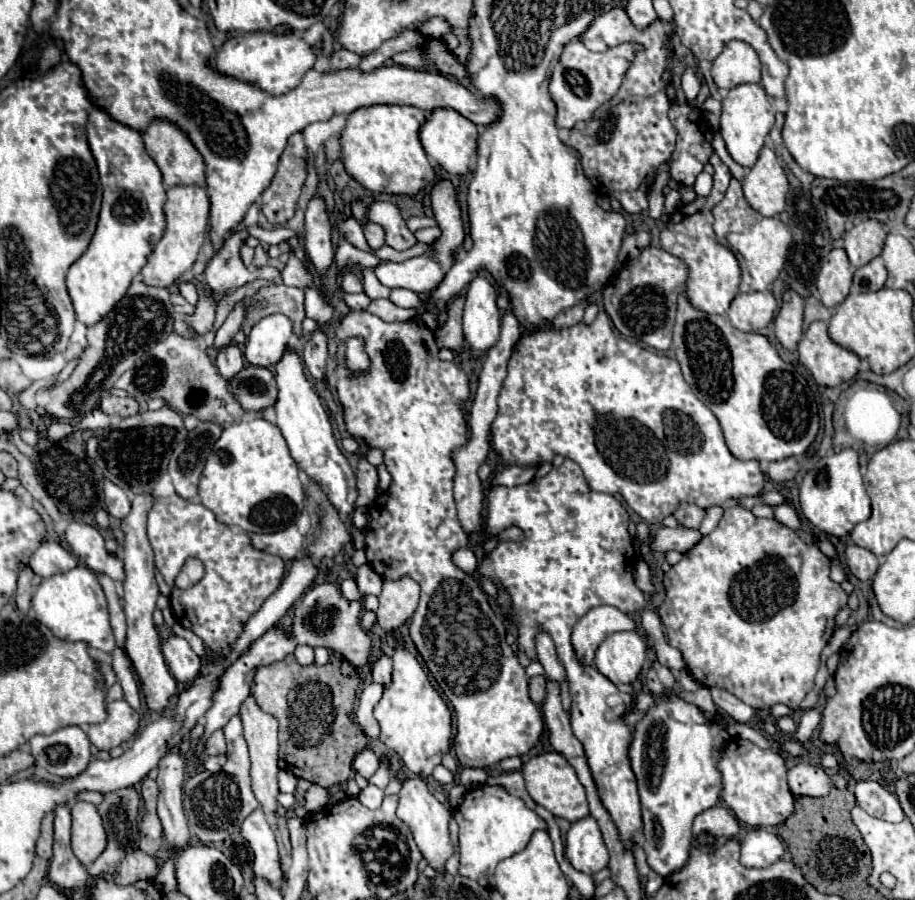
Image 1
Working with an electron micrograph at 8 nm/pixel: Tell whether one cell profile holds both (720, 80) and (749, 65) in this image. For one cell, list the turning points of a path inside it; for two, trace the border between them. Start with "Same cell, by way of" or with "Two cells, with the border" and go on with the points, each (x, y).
Same cell, by way of (738, 67)

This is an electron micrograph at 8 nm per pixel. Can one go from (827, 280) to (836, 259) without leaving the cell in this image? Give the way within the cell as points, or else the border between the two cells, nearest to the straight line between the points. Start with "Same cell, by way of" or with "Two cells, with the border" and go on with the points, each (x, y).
Same cell, by way of (839, 272)

